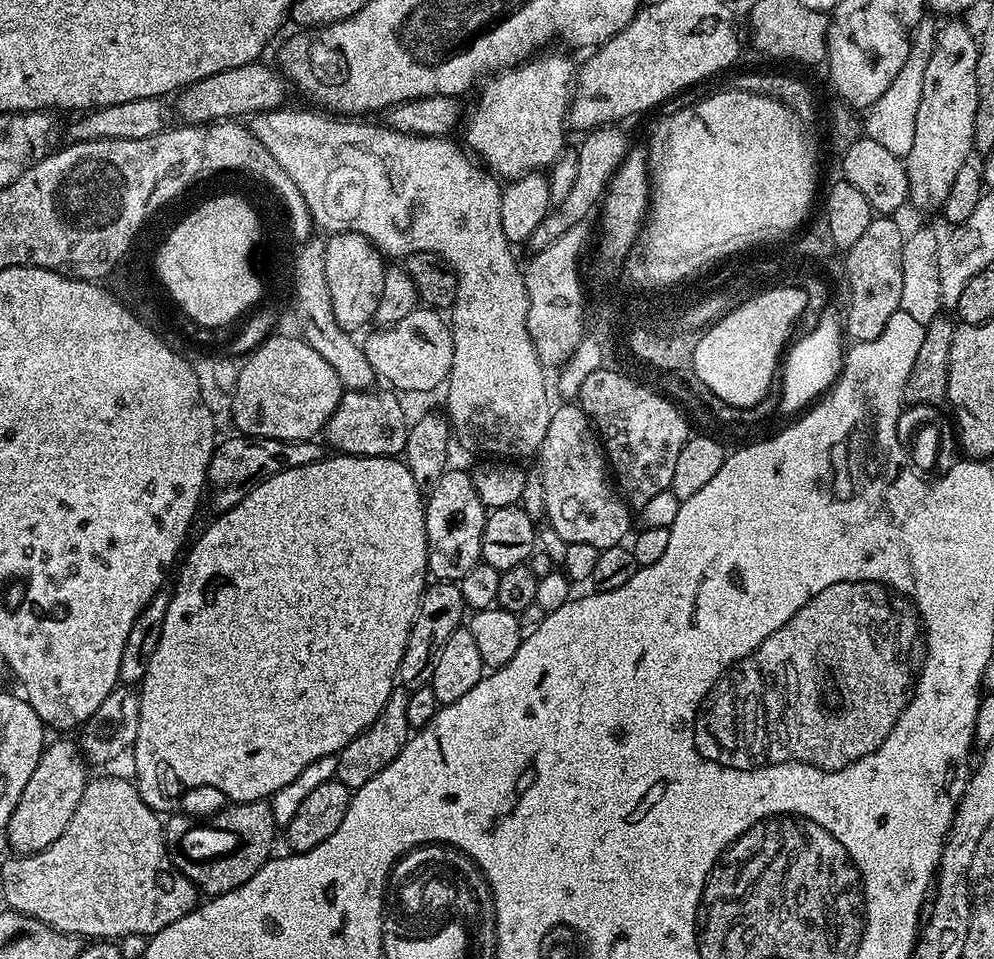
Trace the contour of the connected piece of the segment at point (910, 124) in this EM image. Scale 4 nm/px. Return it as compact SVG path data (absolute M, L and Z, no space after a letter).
M925 18L916 25L910 37L906 62L902 62L902 70L898 70L886 94L882 94L882 98L878 98L878 102L874 102L863 117L863 135L901 158L908 157L910 146L914 143L914 121L918 119L918 102L922 102L922 78L926 74L926 66L930 66L936 45L938 28L930 20Z

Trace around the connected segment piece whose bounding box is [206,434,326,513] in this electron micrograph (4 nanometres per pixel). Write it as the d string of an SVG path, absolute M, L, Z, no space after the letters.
M232 434L229 440L221 439L212 452L206 481L207 499L212 499L217 513L230 510L250 494L262 482L282 470L294 470L298 466L313 464L325 459L326 448L323 443L310 440L267 440L261 436Z

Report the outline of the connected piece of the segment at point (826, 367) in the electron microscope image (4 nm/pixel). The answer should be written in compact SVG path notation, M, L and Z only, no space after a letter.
M836 300L829 301L827 308L824 309L819 321L815 324L814 330L805 333L802 339L796 344L794 342L789 347L780 372L780 389L784 393L784 410L801 412L806 400L823 395L836 382L844 362L844 345L842 346L842 338L844 339L844 320L841 308L840 312L839 308L840 306L836 303Z

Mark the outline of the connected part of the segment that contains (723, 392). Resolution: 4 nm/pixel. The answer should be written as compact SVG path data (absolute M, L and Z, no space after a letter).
M778 286L765 287L731 312L725 313L701 335L698 346L692 350L693 369L698 378L713 394L734 407L754 407L767 395L769 388L764 384L764 376L777 375L782 353L789 343L788 335L791 334L792 327L797 327L800 315L804 312L808 295L802 289L793 286L776 287Z

